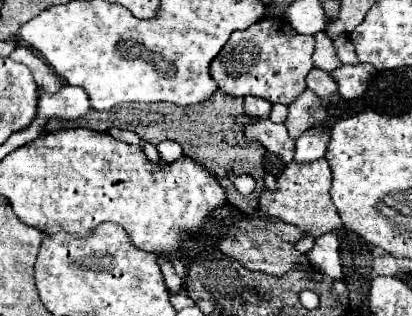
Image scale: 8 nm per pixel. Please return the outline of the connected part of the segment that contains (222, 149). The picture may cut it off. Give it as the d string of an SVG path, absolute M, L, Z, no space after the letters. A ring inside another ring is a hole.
M218 89L208 101L202 101L200 105L190 105L190 107L178 107L172 103L148 103L148 105L116 105L110 111L94 111L90 109L84 117L74 119L74 121L64 121L64 119L52 119L44 125L42 133L52 133L56 129L64 127L86 127L94 131L108 131L112 127L118 129L128 129L134 131L142 141L148 141L152 145L158 145L166 139L176 141L182 145L182 151L186 157L200 161L224 187L228 203L240 209L242 213L252 213L258 209L258 197L264 189L264 167L262 167L262 157L264 151L260 143L252 143L244 137L244 123L254 121L248 117L242 109L242 97L232 97ZM240 175L252 175L256 179L256 187L252 193L240 193L234 179Z

